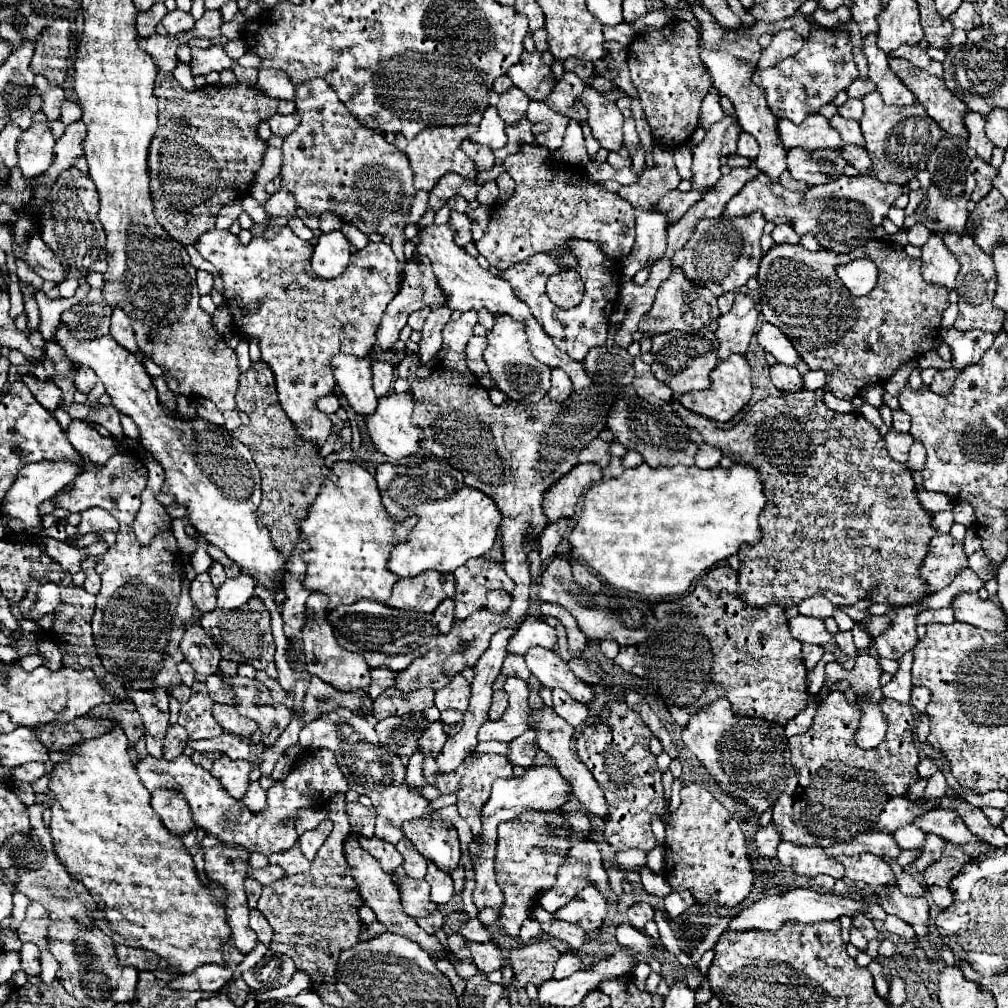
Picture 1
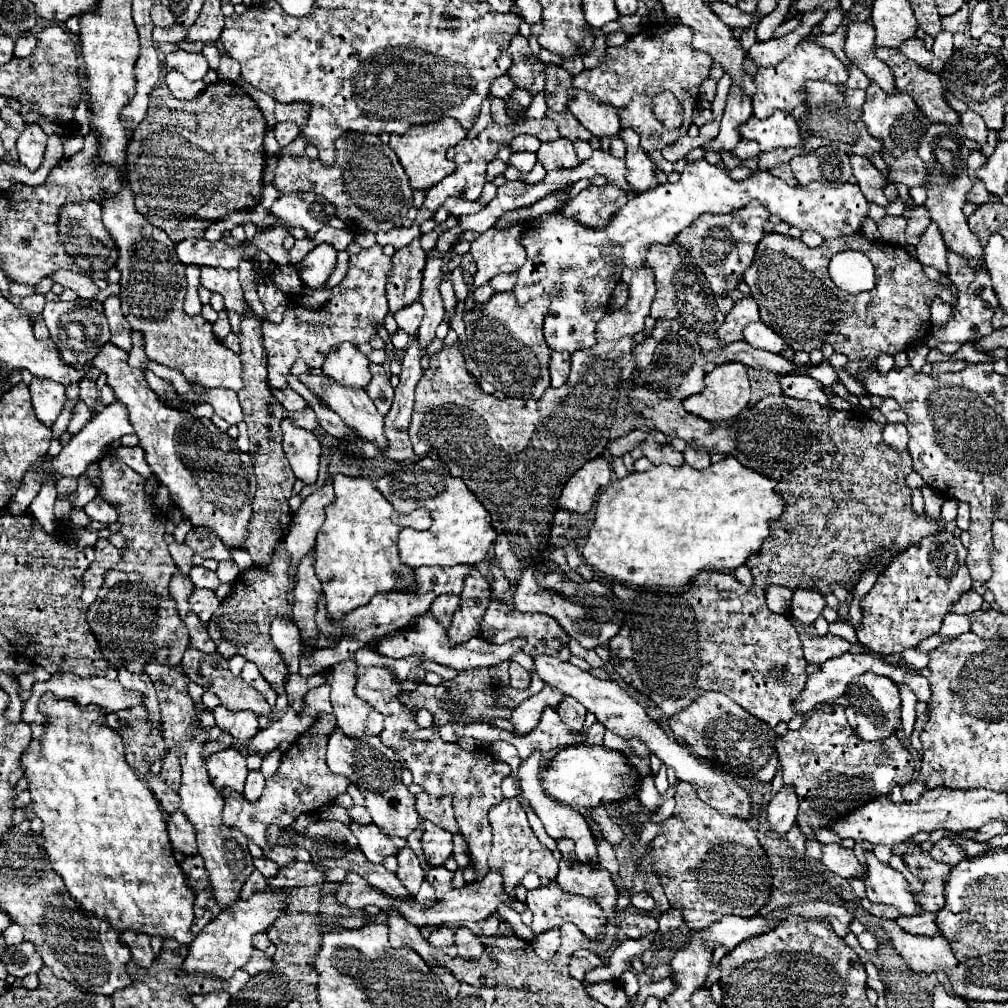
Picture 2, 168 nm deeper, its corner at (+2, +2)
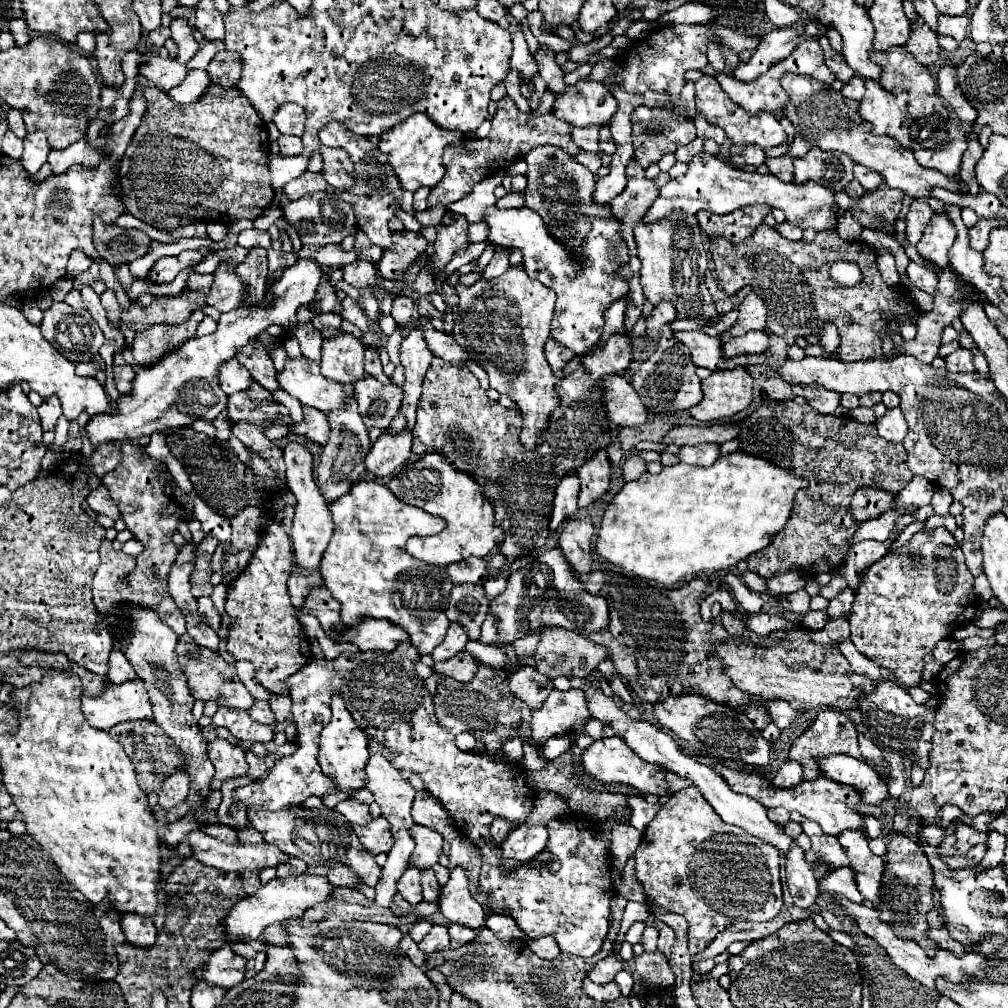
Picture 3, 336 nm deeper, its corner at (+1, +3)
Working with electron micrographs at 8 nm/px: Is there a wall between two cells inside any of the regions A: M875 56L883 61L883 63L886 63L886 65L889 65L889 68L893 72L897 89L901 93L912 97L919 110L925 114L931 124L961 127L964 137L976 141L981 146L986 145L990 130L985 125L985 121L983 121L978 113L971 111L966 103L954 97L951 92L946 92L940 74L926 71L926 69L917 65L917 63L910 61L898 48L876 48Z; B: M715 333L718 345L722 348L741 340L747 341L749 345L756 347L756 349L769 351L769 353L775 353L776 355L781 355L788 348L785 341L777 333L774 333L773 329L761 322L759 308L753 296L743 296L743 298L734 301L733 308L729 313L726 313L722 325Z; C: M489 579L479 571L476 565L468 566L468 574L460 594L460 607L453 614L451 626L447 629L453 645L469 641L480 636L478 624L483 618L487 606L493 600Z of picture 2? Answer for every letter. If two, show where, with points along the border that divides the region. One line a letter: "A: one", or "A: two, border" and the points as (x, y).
A: two, border (946, 92), (946, 101), (958, 115), (960, 126)
B: two, border (759, 320), (752, 321), (744, 327), (742, 332), (744, 339)
C: one

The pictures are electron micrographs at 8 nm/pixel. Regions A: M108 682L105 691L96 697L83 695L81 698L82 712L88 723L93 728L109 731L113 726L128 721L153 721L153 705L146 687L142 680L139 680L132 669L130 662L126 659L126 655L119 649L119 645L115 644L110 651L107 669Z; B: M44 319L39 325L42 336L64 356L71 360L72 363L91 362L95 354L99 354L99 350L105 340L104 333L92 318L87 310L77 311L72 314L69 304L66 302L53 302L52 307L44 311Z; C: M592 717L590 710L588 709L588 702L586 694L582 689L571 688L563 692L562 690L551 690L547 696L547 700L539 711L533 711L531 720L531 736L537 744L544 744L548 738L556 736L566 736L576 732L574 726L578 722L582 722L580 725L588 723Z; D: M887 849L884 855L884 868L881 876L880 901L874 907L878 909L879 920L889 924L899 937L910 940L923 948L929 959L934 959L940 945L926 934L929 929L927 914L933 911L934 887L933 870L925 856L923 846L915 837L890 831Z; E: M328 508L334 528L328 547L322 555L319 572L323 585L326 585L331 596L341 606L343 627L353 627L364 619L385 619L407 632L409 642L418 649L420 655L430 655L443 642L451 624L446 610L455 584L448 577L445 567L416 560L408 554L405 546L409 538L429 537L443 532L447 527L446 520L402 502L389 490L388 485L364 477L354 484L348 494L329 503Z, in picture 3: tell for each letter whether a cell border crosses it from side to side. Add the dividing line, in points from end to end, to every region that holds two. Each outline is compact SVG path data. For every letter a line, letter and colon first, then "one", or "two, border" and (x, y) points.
A: two, border (137, 677), (120, 683), (108, 681)
B: one
C: one
D: one
E: one

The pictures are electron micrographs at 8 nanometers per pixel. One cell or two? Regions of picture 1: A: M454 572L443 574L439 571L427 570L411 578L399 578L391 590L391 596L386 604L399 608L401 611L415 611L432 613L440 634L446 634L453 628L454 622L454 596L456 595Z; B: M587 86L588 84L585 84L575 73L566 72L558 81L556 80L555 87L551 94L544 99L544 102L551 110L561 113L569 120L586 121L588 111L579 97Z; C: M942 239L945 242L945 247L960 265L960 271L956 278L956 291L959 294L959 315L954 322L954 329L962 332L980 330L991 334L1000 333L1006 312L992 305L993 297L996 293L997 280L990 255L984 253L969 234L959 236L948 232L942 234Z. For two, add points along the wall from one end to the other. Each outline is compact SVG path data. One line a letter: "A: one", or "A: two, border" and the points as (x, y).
A: two, border (453, 598), (445, 598), (432, 613)
B: one
C: one

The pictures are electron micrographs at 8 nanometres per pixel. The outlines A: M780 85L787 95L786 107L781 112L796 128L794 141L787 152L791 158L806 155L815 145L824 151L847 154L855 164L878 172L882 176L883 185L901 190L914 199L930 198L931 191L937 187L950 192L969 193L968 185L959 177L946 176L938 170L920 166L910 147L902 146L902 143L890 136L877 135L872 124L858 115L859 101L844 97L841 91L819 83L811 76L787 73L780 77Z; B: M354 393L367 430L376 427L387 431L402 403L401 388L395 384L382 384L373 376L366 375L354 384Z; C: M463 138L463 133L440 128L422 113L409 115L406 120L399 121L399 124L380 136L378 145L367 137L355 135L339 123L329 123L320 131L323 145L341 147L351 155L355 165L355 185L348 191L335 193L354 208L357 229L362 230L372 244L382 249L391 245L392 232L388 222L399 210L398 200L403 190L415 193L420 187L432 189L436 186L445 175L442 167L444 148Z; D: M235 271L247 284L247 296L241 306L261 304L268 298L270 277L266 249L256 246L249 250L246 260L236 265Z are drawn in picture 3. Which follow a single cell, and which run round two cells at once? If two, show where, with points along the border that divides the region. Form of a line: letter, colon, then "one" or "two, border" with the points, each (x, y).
A: one
B: one
C: two, border (377, 145), (377, 148), (386, 156), (386, 162), (403, 189)
D: one

